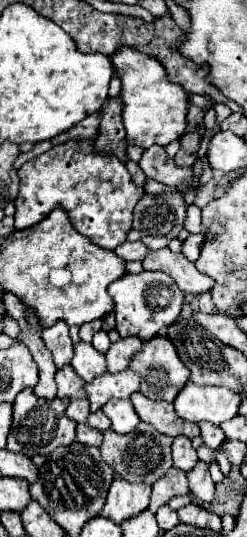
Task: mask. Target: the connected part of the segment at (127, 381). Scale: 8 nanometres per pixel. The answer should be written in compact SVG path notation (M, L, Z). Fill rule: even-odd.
M129 368L123 372L117 372L117 374L105 372L103 376L85 384L85 390L87 390L87 398L91 402L91 410L97 412L111 398L129 398L133 392L137 392L139 376Z

